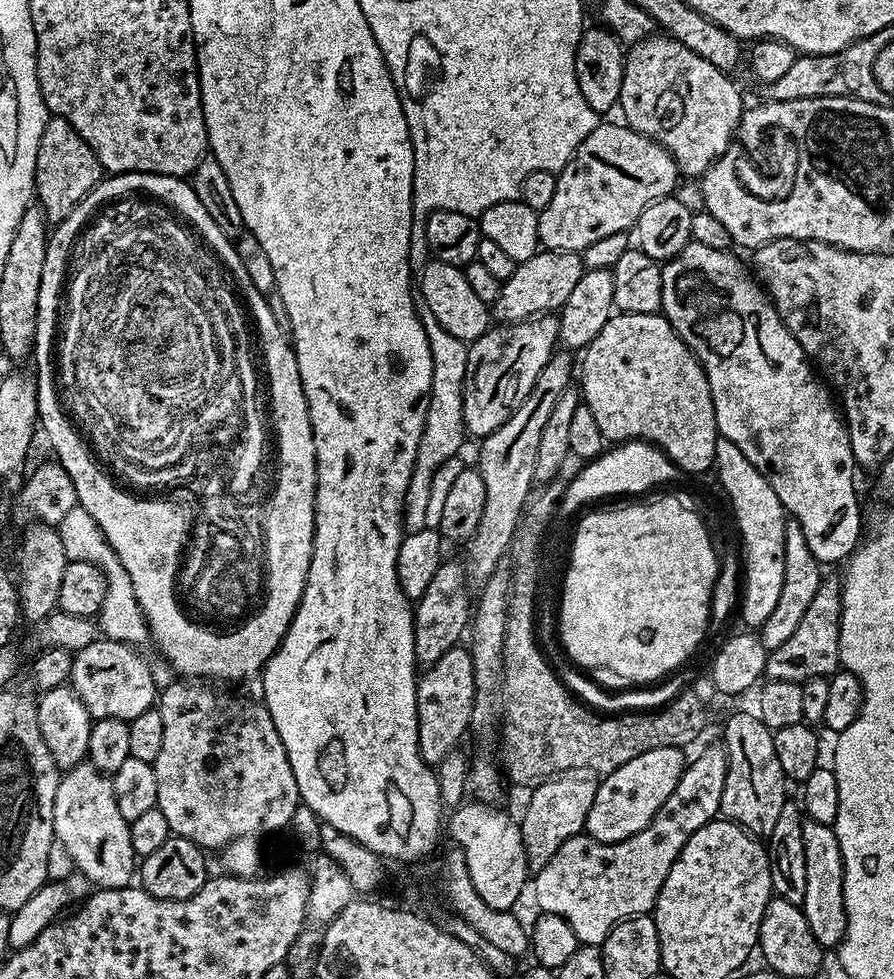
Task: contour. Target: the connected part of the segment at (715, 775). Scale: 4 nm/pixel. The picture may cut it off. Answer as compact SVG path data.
M723 747L708 748L705 752L700 752L696 757L687 761L682 778L678 778L678 786L674 786L674 794L670 794L670 798L666 798L666 802L662 806L662 810L658 810L656 817L650 822L650 826L646 826L646 830L638 830L638 834L634 834L630 838L626 838L622 842L614 842L607 844L606 842L598 842L593 836L581 834L570 838L560 847L558 854L554 854L554 858L550 858L550 862L546 862L546 866L542 866L542 870L535 873L534 884L536 880L536 904L540 912L549 912L550 914L558 914L558 918L566 918L566 922L570 922L570 930L574 930L574 934L580 939L581 944L603 945L606 937L610 934L610 930L618 922L622 922L631 916L643 916L651 913L656 907L656 899L662 890L662 882L666 882L666 874L670 874L670 866L674 866L674 862L678 858L678 854L682 854L682 850L686 846L686 842L690 838L694 838L694 834L698 834L698 830L702 830L702 826L709 824L711 820L720 816L720 803L722 802L722 786L726 786L726 770L728 769L728 754Z

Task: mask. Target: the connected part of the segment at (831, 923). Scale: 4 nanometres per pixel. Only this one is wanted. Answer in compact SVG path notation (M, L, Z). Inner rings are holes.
M805 819L802 826L802 843L806 846L806 898L802 905L806 914L806 922L810 922L810 930L814 938L826 950L839 949L842 938L846 934L846 902L844 901L844 859L842 858L842 846L836 837L836 829L833 825L823 824Z

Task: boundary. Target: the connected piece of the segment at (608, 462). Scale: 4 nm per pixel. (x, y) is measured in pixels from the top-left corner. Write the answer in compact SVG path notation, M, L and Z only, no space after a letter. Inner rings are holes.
M625 441L607 449L600 456L581 467L568 488L564 499L558 505L559 515L568 516L580 509L586 502L608 494L630 492L638 494L652 486L679 477L678 467L655 445L647 441ZM611 448L614 448L611 450Z

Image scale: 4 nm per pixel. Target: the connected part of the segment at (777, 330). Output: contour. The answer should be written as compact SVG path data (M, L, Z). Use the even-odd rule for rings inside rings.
M693 242L675 260L667 261L660 269L662 314L704 368L716 411L717 433L734 442L767 478L785 513L802 526L810 551L821 566L847 561L856 551L862 535L855 480L858 465L848 444L848 429L841 409L821 377L812 376L813 365L780 320L767 291L746 264L744 269L743 262L730 253L723 248Z

